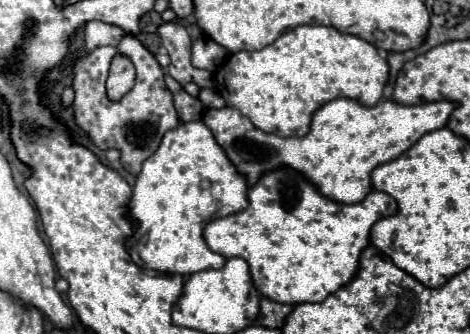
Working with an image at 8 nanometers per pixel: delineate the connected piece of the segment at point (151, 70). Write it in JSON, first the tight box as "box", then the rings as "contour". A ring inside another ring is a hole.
{"box":[73,34,177,174],"contour":[[[127,34],[119,46],[99,46],[93,52],[89,52],[85,58],[81,58],[75,66],[75,78],[73,78],[73,90],[75,90],[75,120],[77,124],[89,134],[89,138],[95,142],[95,146],[107,150],[117,148],[121,150],[121,164],[129,164],[129,170],[133,174],[139,172],[141,164],[159,148],[159,142],[165,132],[177,128],[177,112],[173,108],[173,96],[165,86],[163,70],[155,56],[131,34]],[[121,52],[127,54],[137,70],[137,82],[131,92],[127,92],[119,102],[111,102],[105,94],[105,80],[107,70],[111,64],[111,58]]]}

